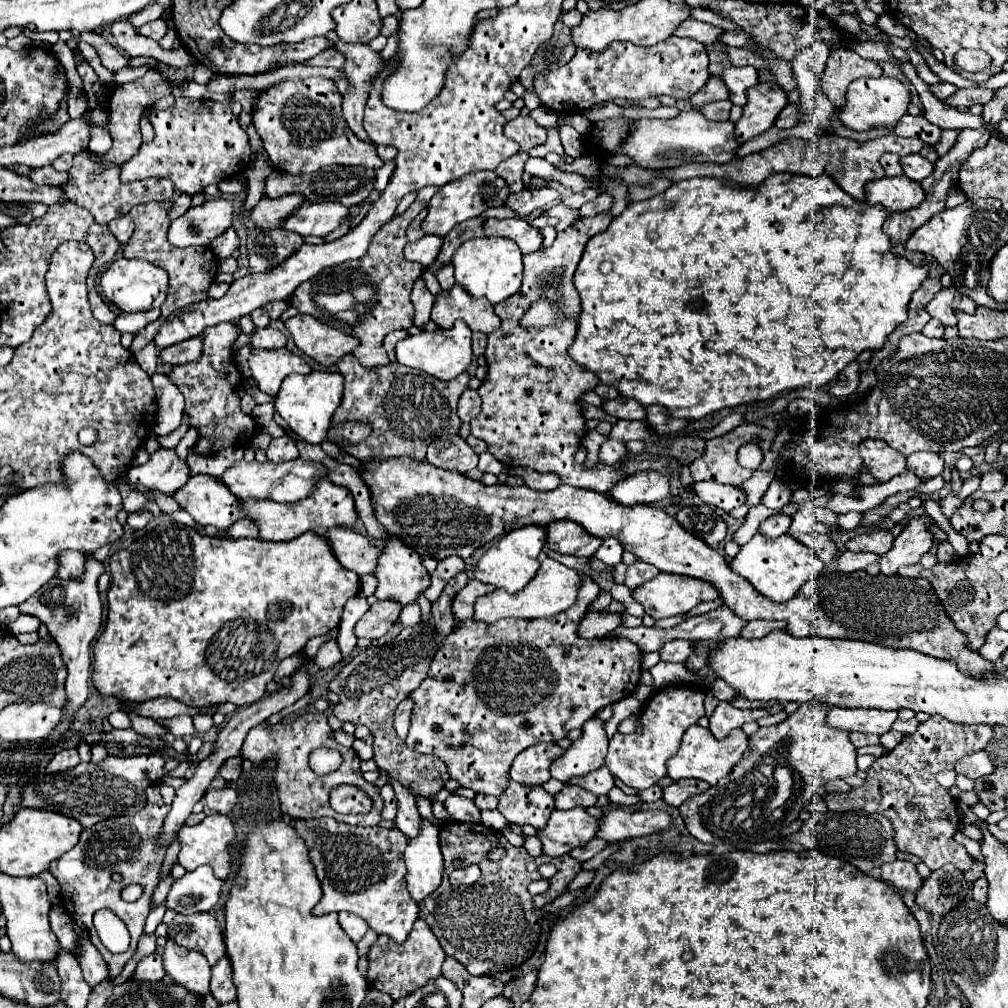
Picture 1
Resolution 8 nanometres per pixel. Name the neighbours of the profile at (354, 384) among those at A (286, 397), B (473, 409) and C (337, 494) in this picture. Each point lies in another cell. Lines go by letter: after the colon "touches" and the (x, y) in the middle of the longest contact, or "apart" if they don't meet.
A: touches (342, 394)
B: touches (457, 405)
C: apart

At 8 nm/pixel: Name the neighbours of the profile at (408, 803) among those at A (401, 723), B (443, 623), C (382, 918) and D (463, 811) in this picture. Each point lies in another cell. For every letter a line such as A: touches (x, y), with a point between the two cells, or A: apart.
A: apart
B: touches (401, 784)
C: touches (401, 832)
D: apart

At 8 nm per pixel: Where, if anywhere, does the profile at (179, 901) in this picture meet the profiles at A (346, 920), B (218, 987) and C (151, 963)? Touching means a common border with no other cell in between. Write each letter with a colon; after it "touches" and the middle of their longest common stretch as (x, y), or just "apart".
A: apart
B: apart
C: apart

